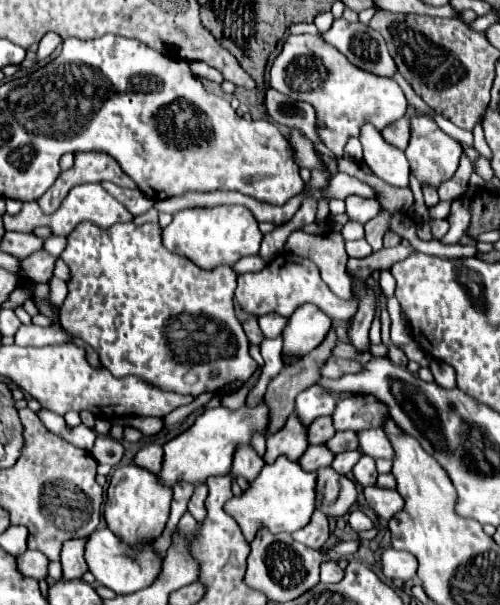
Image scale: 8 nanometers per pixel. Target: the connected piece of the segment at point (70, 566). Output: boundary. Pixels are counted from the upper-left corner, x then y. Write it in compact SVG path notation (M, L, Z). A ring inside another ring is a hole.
M67 540L63 544L61 550L61 566L63 566L63 580L77 580L87 572L87 564L83 558L83 550L85 550L85 542L83 540Z

